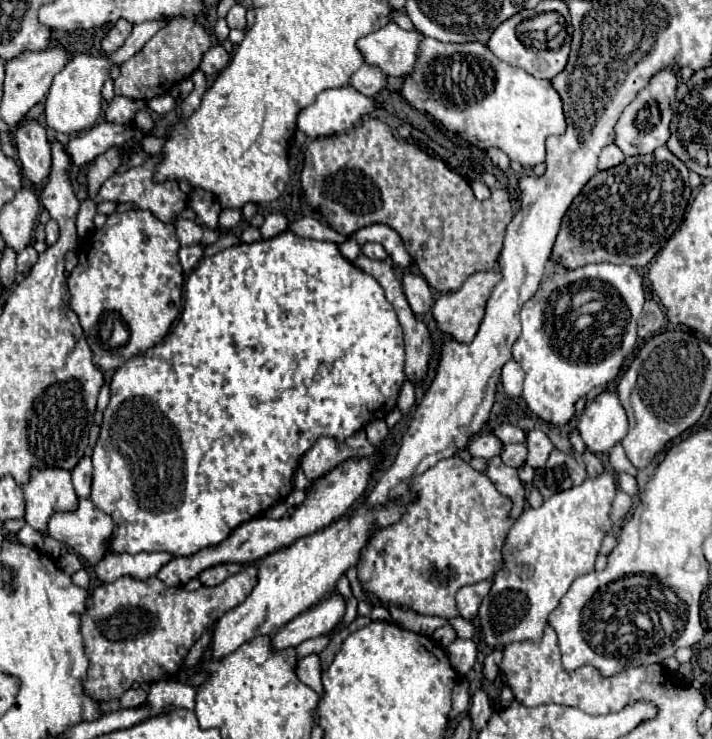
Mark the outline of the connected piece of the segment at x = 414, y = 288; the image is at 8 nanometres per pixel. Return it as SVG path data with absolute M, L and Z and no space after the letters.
M405 271L403 277L401 277L401 283L403 283L403 293L405 293L415 315L423 315L433 307L431 289L421 275Z

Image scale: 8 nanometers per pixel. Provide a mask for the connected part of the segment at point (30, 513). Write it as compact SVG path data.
M33 467L29 481L23 485L23 495L27 501L27 523L43 533L47 529L47 517L55 509L75 509L77 501L71 473L57 467Z

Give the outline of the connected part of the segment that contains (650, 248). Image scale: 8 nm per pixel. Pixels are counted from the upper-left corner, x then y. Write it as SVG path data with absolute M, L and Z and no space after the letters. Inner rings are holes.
M667 147L655 149L655 153L651 155L627 157L621 165L593 175L589 183L583 187L583 191L573 199L571 207L563 217L561 231L551 253L551 261L565 269L579 269L587 263L605 263L605 261L637 269L645 267L681 225L689 199L691 199L689 169ZM665 193L671 193L671 199L665 199Z

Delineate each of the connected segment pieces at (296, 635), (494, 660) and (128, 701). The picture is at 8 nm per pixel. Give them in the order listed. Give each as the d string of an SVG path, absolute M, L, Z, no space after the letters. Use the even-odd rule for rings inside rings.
M333 595L325 601L319 601L317 607L303 611L283 629L271 635L269 645L273 651L285 651L289 647L297 647L299 643L311 637L321 637L339 623L343 613L345 613L345 601L341 595Z
M495 649L491 655L487 655L487 659L483 661L483 681L485 683L493 683L497 673L499 673L499 663L501 663L501 651Z
M129 689L121 695L121 707L123 709L131 709L131 707L139 707L145 701L147 693L143 689Z

